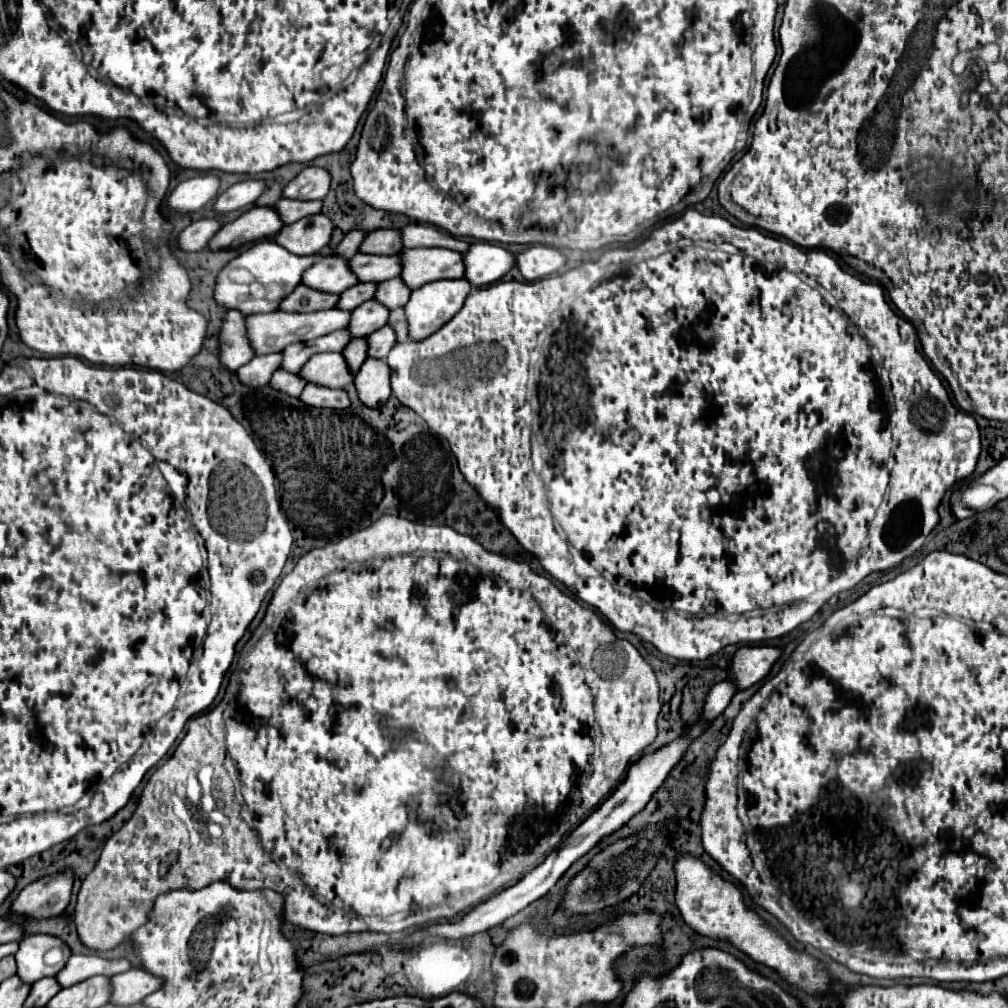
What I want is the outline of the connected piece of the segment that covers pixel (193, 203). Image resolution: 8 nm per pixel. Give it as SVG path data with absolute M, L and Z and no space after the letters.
M200 174L186 182L180 182L166 198L168 210L174 214L192 214L198 212L208 200L218 192L220 180L212 174Z

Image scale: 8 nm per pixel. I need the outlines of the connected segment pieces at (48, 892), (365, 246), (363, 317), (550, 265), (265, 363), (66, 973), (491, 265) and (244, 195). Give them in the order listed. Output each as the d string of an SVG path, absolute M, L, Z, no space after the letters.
M54 874L50 878L40 878L26 886L12 902L12 914L28 918L52 918L60 916L72 894L72 874Z
M372 230L364 236L360 248L364 254L376 254L376 256L394 256L402 250L400 232L398 230Z
M364 302L362 306L352 310L350 322L348 322L348 332L352 338L366 338L368 334L376 332L382 328L388 320L388 310L380 302Z
M534 244L528 250L516 254L516 268L524 276L524 280L540 280L544 276L556 274L560 266L564 266L564 256L558 248Z
M266 354L266 356L254 356L248 364L236 370L238 380L244 386L258 388L264 386L270 380L270 374L278 370L278 362L282 362L280 354Z
M86 954L86 956L70 956L66 966L54 976L60 988L74 986L78 982L84 982L92 976L114 976L120 972L130 970L130 962L126 958L120 960L104 960L96 954Z
M488 242L470 244L470 248L462 254L462 260L464 278L472 286L486 286L498 282L514 266L514 254Z
M244 180L238 182L234 186L230 186L228 190L224 190L216 202L214 202L214 212L216 214L228 214L234 210L240 210L248 204L252 204L264 190L264 182L262 180Z

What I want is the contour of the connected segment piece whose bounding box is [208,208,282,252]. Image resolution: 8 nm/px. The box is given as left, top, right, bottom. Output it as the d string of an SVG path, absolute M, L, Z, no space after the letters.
M250 208L236 220L224 224L208 242L208 250L232 250L242 244L274 236L282 228L282 220L272 208Z

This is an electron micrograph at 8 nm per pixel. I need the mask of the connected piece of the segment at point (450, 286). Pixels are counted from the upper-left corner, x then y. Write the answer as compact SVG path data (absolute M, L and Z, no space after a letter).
M460 278L460 280L436 280L436 282L430 282L428 286L412 290L410 300L404 306L410 340L416 340L416 342L424 340L430 334L434 334L436 330L440 330L450 318L454 318L456 312L462 308L470 288L472 286L464 278Z

